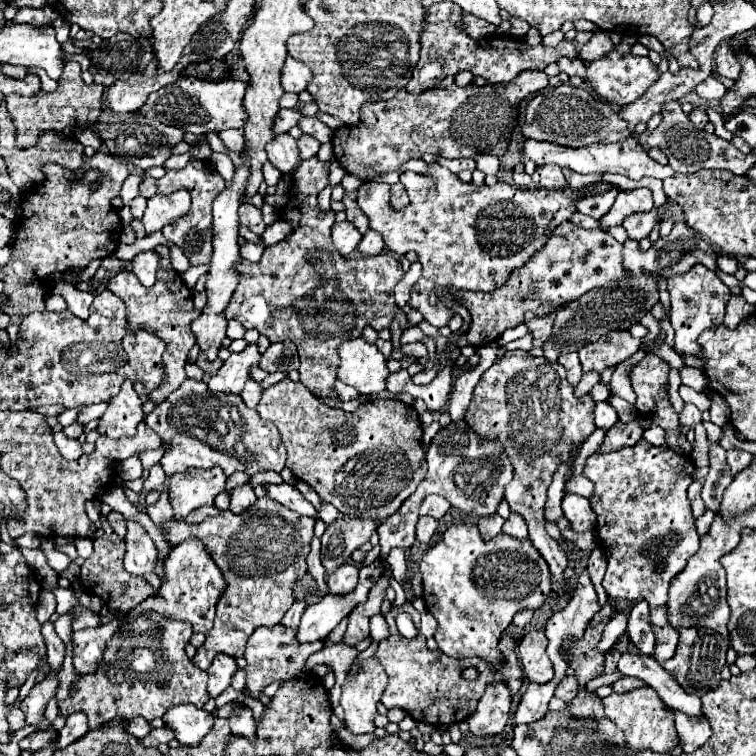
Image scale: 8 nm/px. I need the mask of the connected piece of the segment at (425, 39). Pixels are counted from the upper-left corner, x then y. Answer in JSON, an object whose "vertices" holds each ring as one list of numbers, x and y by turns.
{"vertices":[[440,2,440,4,432,4,426,10,424,16,424,24,422,24,422,32,420,32,420,60,418,66,414,68,414,74,410,78,410,82,406,84,406,88,414,94,430,90,440,86,440,82,446,76,456,76,460,70,468,70,474,72,476,76,482,76,488,84,498,84,498,82,510,82,512,78,516,78,522,70,544,70,548,64,558,62,560,58,578,58,578,50,572,42,564,40,560,42,556,48,548,48,544,44,540,46,530,46,522,40,510,38,510,36,490,36,490,38,482,38,482,40,474,40,470,38,458,24,462,16,462,10,458,6,454,6,452,2]]}

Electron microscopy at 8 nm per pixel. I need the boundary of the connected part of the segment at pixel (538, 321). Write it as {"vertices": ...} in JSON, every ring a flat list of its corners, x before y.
{"vertices":[[552,310,546,318,534,318,534,314,526,314,524,324,528,326,528,332,532,334,532,346,540,348,548,338,550,338,550,330,552,330,552,322,554,322,554,314,556,310]]}

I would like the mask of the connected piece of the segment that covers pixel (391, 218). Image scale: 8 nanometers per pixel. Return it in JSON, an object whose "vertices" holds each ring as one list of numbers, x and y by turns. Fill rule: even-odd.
{"vertices":[[436,162,428,166,426,174,416,172,404,172,400,176,400,182,405,186,409,196,410,206,396,212,390,210,390,185,378,182,364,182,358,188,358,206,362,212,370,218,370,228,376,230,384,244,398,254,404,252,416,252,418,260,422,264,422,276,412,286,408,306,418,310,426,322,430,322,436,328,442,328,448,324,448,320,454,316,446,304,440,300,438,306,428,304,428,294,432,290,442,292,444,288,450,288,450,296,454,298,454,292,458,290,474,290,474,292,490,292,494,288,500,288,502,282,510,276,512,270,522,266,546,238,550,238,550,230,554,230,558,224,570,218,574,212,574,202,582,196,580,192,566,190,520,190,516,186,510,186,506,182,498,182,494,186,476,186,476,184,464,184,456,174,450,170,442,170]]}

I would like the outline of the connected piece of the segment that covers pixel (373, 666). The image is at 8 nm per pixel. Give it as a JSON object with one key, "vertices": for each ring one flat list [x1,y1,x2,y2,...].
{"vertices":[[368,658,360,662,358,672,346,676,342,686,340,704,344,708,344,720,348,730,354,734,374,732,374,716,376,704,380,702,382,690,386,688,388,678,384,666,376,658]]}

